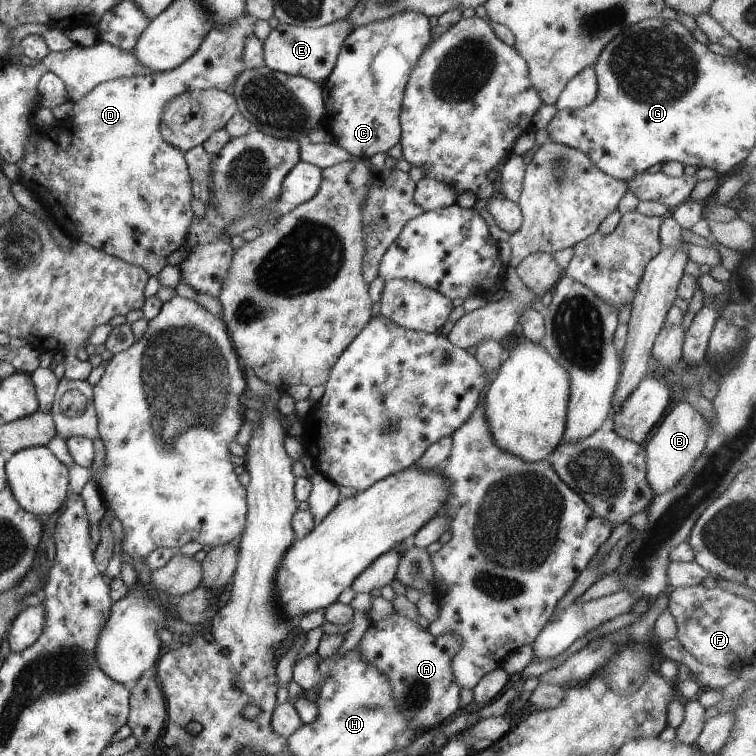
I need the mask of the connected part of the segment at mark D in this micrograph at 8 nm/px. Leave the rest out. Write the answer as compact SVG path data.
M247 13L243 14L239 20L235 20L231 26L225 26L225 28L223 28L223 26L213 26L213 28L204 35L203 41L197 46L197 50L195 50L187 60L181 62L179 66L172 70L149 74L148 76L117 78L95 86L93 90L89 90L87 94L83 94L83 97L79 98L79 100L71 101L69 99L68 102L71 104L71 109L63 120L54 119L49 126L33 127L31 134L27 136L25 148L23 148L23 156L21 156L16 163L19 169L17 181L31 191L47 216L51 218L57 227L72 242L85 241L89 246L111 256L115 256L115 258L119 258L123 260L123 262L127 262L127 264L141 266L143 270L146 270L146 274L149 274L149 277L156 276L161 268L165 266L167 257L175 252L175 250L179 250L181 246L185 246L185 240L187 240L187 234L189 234L189 226L191 226L191 220L194 218L190 204L193 199L191 178L187 171L184 153L181 152L179 148L175 148L175 146L163 142L161 132L159 132L161 110L163 110L163 106L167 106L169 98L173 98L173 96L177 96L177 94L181 94L181 92L205 89L225 91L227 86L231 86L233 80L235 80L235 76L244 70L241 52L243 52L245 40L253 35L253 26L255 26L255 22L257 22L257 18Z

